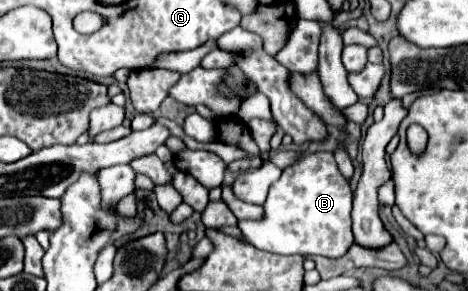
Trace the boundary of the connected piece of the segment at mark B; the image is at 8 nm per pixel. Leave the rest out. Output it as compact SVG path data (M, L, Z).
M316 152L288 166L280 180L272 184L264 204L264 218L240 220L238 228L246 242L272 254L340 258L354 244L350 210L352 190L332 160L332 152Z

